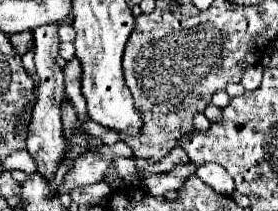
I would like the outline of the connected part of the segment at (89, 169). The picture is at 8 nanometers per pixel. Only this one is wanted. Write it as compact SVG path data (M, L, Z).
M117 142L115 146L101 146L97 152L81 154L73 162L73 168L65 174L65 180L59 186L59 194L69 194L75 188L85 188L101 182L110 164L119 156L131 158L131 148L125 142Z

